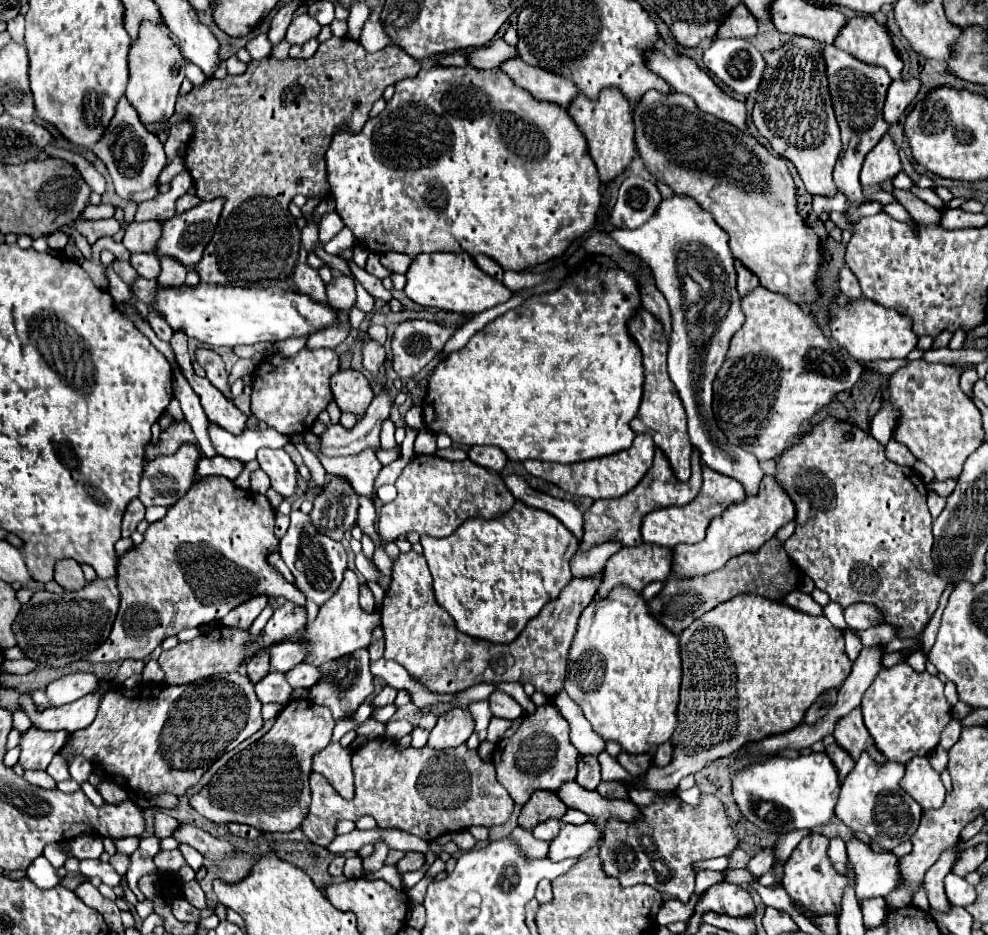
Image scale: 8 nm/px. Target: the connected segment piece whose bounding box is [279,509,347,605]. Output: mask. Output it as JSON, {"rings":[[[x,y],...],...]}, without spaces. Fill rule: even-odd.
{"rings":[[[299,509],[291,511],[291,525],[285,537],[281,539],[279,553],[281,559],[287,563],[287,567],[291,569],[291,573],[295,575],[295,583],[299,591],[305,597],[313,599],[317,605],[323,605],[339,589],[343,581],[343,573],[347,569],[347,553],[341,543],[329,539],[327,535],[321,535],[313,527],[313,523],[309,523],[309,515],[301,513]]]}

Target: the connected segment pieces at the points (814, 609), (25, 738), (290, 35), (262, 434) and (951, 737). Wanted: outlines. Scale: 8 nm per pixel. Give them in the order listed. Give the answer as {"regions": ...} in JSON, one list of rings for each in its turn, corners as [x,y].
{"regions":[[[[799,589],[793,591],[793,593],[789,593],[783,603],[791,605],[791,607],[795,607],[801,613],[807,613],[807,615],[823,615],[823,607],[819,603],[815,603],[809,593],[803,593]]],[[[31,727],[25,735],[21,735],[21,757],[19,765],[27,769],[47,769],[53,755],[61,751],[67,731],[43,731]]],[[[299,15],[299,17],[295,17],[295,19],[291,21],[285,39],[287,39],[291,45],[301,45],[301,43],[305,43],[307,39],[317,37],[319,31],[321,31],[321,25],[319,25],[313,17],[309,17],[309,15]]],[[[215,423],[209,425],[211,441],[219,455],[227,459],[237,459],[241,463],[253,461],[259,447],[285,447],[289,443],[287,435],[281,435],[279,431],[273,431],[271,427],[265,431],[243,431],[241,435],[233,435]]],[[[951,719],[941,735],[941,747],[949,751],[959,741],[959,735],[961,735],[961,723],[957,719]]]]}

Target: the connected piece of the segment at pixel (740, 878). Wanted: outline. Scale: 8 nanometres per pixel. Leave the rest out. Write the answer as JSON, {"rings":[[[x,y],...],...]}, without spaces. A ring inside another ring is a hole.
{"rings":[[[727,869],[727,879],[729,883],[739,883],[739,885],[747,885],[753,881],[759,881],[759,877],[753,877],[753,873],[749,873],[747,869]]]}

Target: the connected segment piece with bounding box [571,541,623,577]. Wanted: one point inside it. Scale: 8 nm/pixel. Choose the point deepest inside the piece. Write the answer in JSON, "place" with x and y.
{"place":[585,563]}

